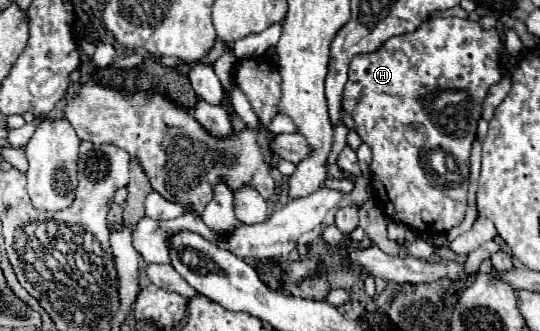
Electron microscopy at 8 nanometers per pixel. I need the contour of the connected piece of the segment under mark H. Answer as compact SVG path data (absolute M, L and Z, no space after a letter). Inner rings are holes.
M434 18L422 22L416 32L390 38L378 52L356 56L350 62L342 106L354 118L362 142L372 150L372 196L390 220L404 222L422 234L446 234L450 228L462 224L468 206L470 146L476 138L476 124L482 114L480 108L486 92L502 78L498 68L501 49L500 36L494 28L482 30L478 22L460 18ZM424 102L430 102L436 108L428 112ZM410 124L426 128L426 140L422 146L414 146L406 140L404 128Z

